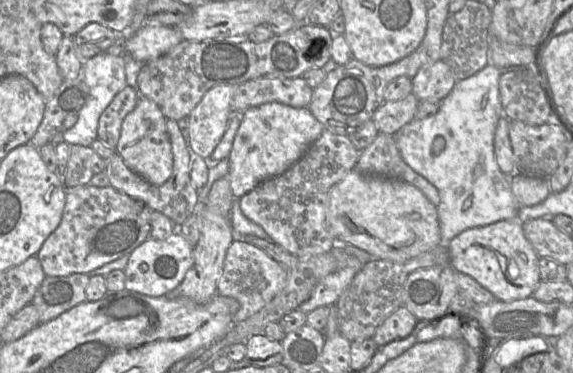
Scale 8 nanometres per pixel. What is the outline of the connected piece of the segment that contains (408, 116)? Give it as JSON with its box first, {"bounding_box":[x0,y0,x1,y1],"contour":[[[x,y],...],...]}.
{"bounding_box":[372,93,419,135],"contour":[[[410,93],[397,101],[383,102],[375,111],[372,121],[380,133],[394,135],[414,119],[419,100]]]}

